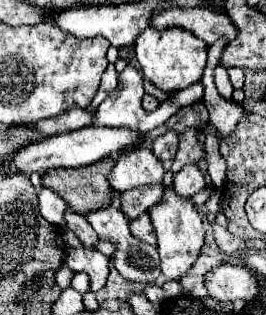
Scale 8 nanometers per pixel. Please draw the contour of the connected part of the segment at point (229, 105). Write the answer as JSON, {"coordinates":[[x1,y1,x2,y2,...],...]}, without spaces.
{"coordinates":[[218,41,218,45,208,47,208,63,202,75,202,85,204,85,204,99,202,103,206,105,210,113,210,125,214,125,220,133,220,137,226,137,226,133,232,133,238,125,238,121,246,115,246,109,242,103,236,101,226,101,220,97,214,85,214,67,220,61,224,49,224,41]]}

